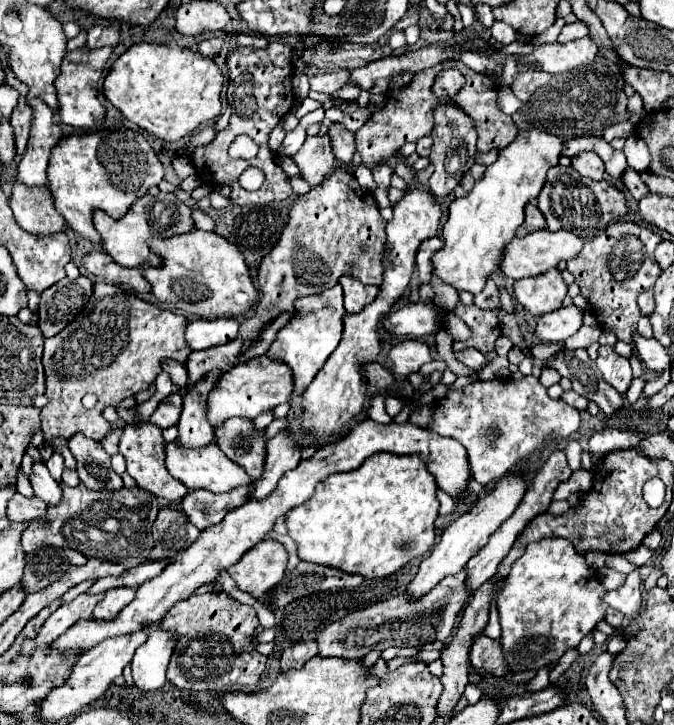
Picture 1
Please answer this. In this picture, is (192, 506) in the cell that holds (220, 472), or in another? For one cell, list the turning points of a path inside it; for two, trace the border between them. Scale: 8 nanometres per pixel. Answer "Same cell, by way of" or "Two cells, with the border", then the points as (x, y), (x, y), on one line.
Two cells, with the border (190, 491), (203, 489), (222, 494), (231, 492), (231, 490), (238, 487), (247, 487), (252, 483)

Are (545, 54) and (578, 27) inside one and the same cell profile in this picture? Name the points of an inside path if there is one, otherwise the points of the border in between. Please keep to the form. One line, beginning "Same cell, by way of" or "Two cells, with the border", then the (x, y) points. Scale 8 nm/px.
Two cells, with the border (558, 41), (561, 44), (566, 44), (567, 42), (571, 42), (571, 40), (586, 38), (589, 35)

